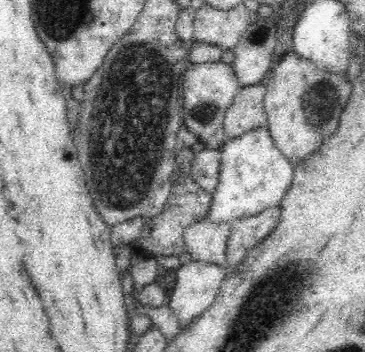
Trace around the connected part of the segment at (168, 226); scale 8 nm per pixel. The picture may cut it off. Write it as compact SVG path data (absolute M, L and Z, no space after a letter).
M184 148L182 151L175 155L175 163L180 170L180 177L170 189L170 195L162 207L162 211L154 217L150 217L145 221L144 229L140 237L134 241L132 249L137 249L144 253L145 258L154 255L177 256L185 252L185 241L183 238L184 232L189 225L195 221L201 220L208 213L210 201L212 201L212 194L204 191L195 181L192 180L190 175L190 161L194 157L194 152L191 148Z

